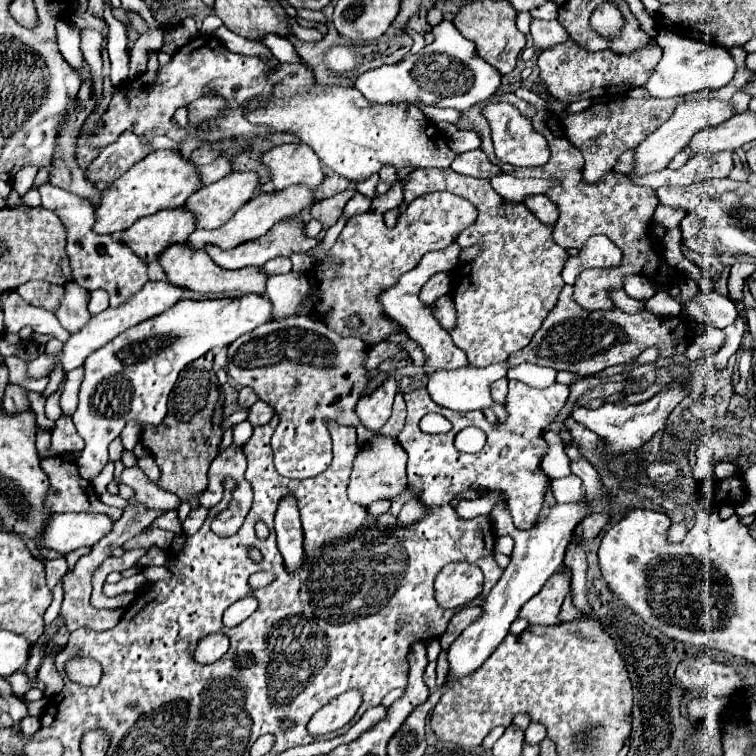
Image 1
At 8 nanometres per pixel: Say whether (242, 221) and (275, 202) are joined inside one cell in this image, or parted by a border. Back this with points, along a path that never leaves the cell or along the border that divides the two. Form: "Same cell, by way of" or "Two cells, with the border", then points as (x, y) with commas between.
Same cell, by way of (258, 214)

